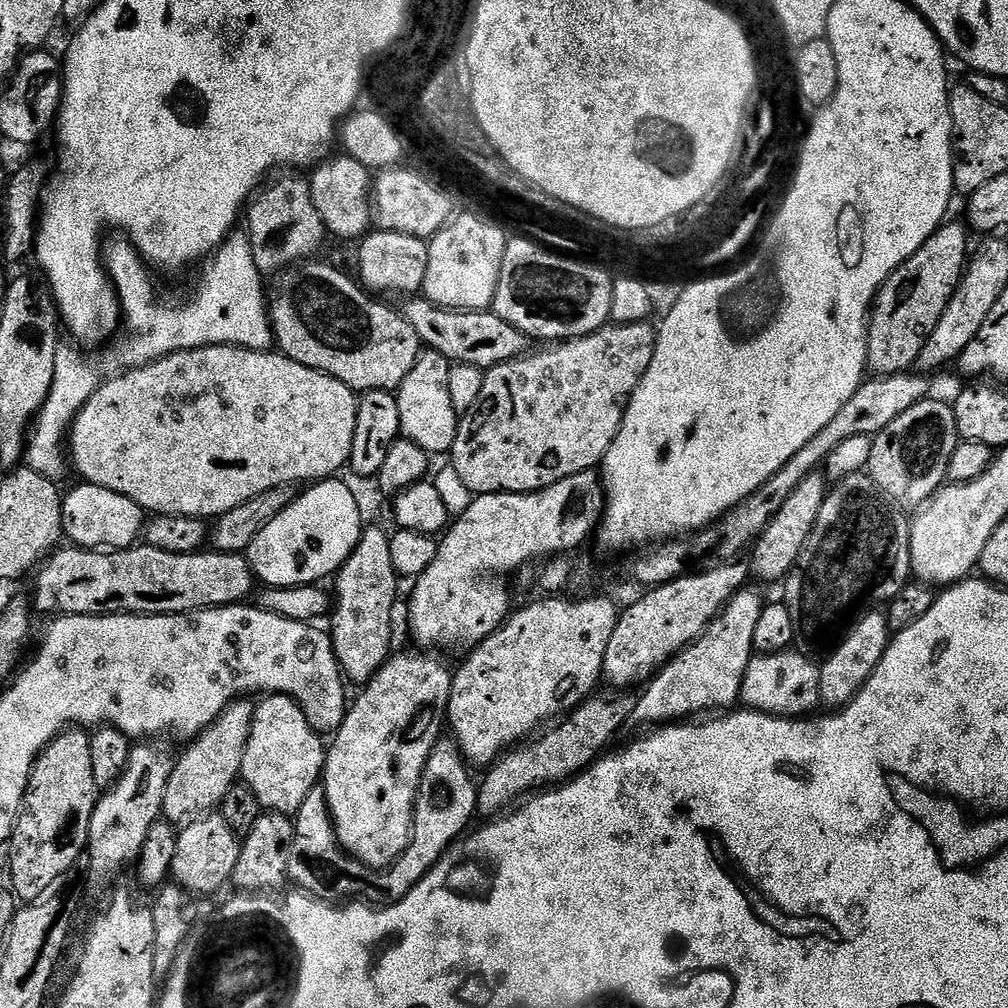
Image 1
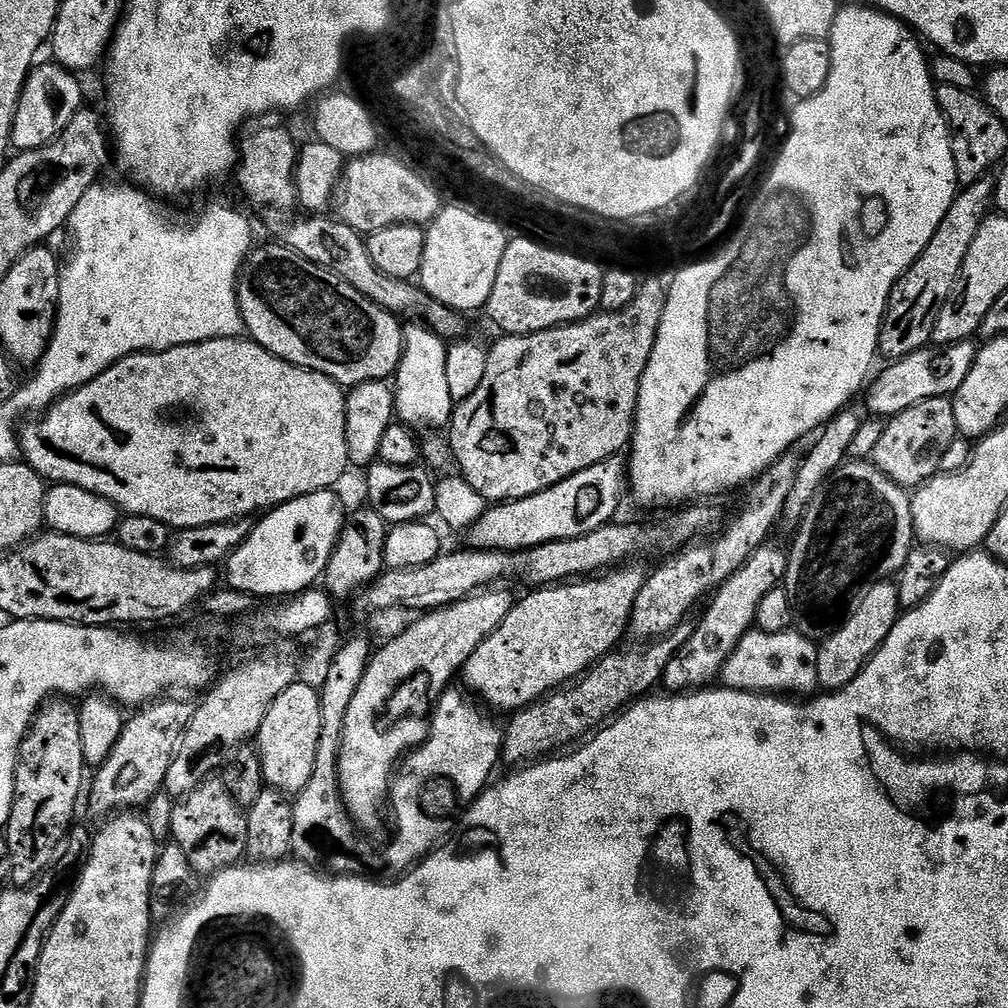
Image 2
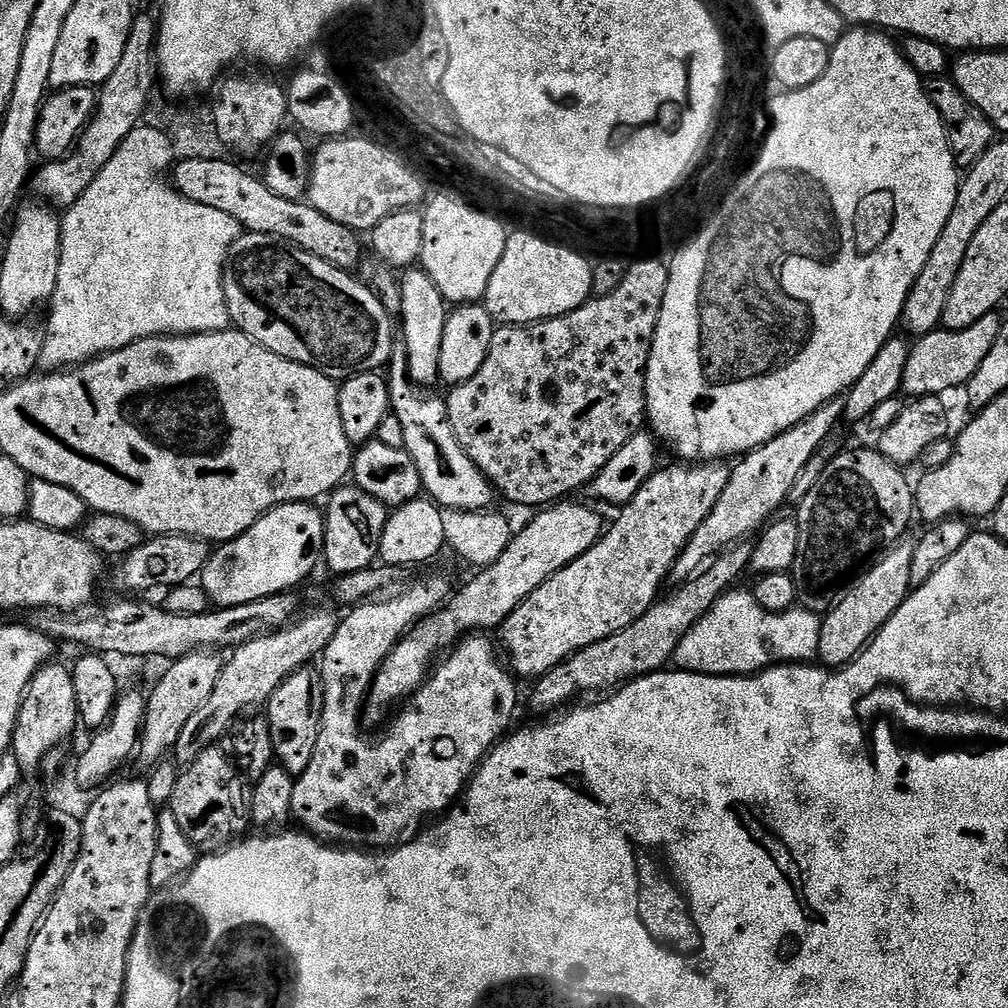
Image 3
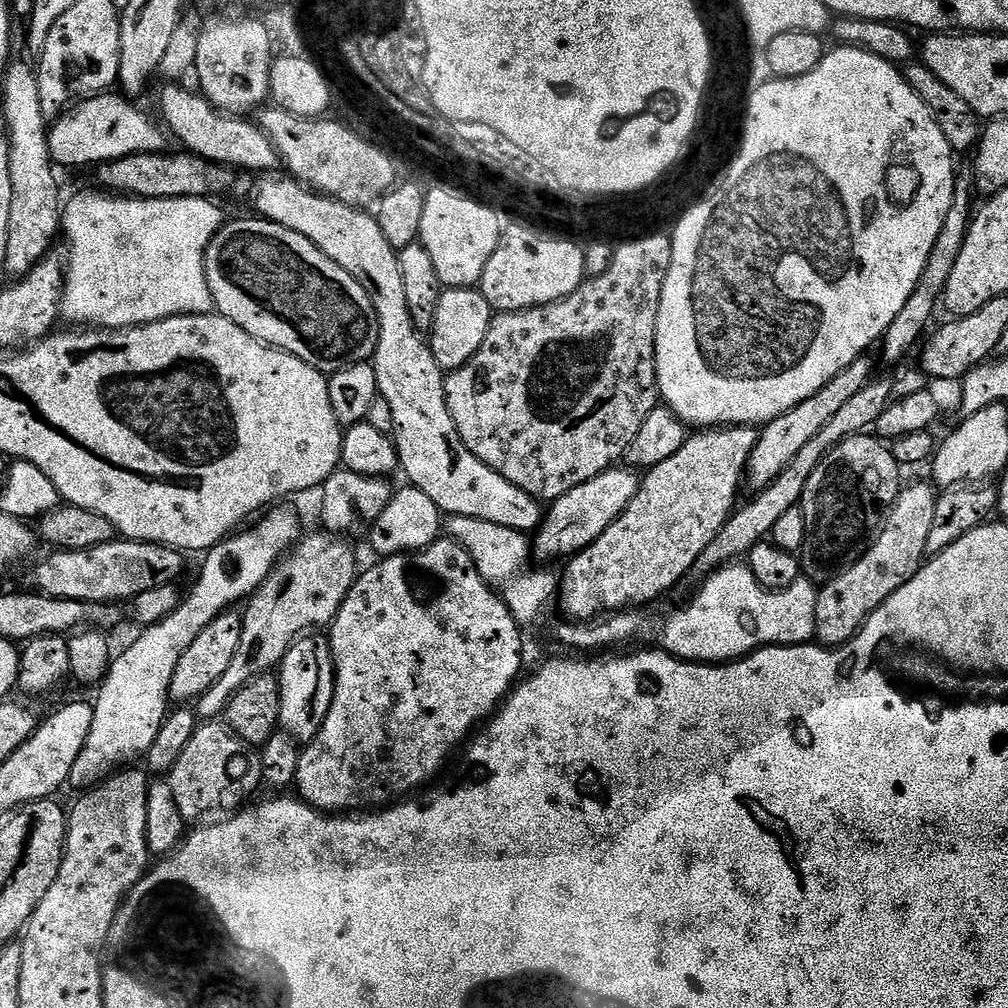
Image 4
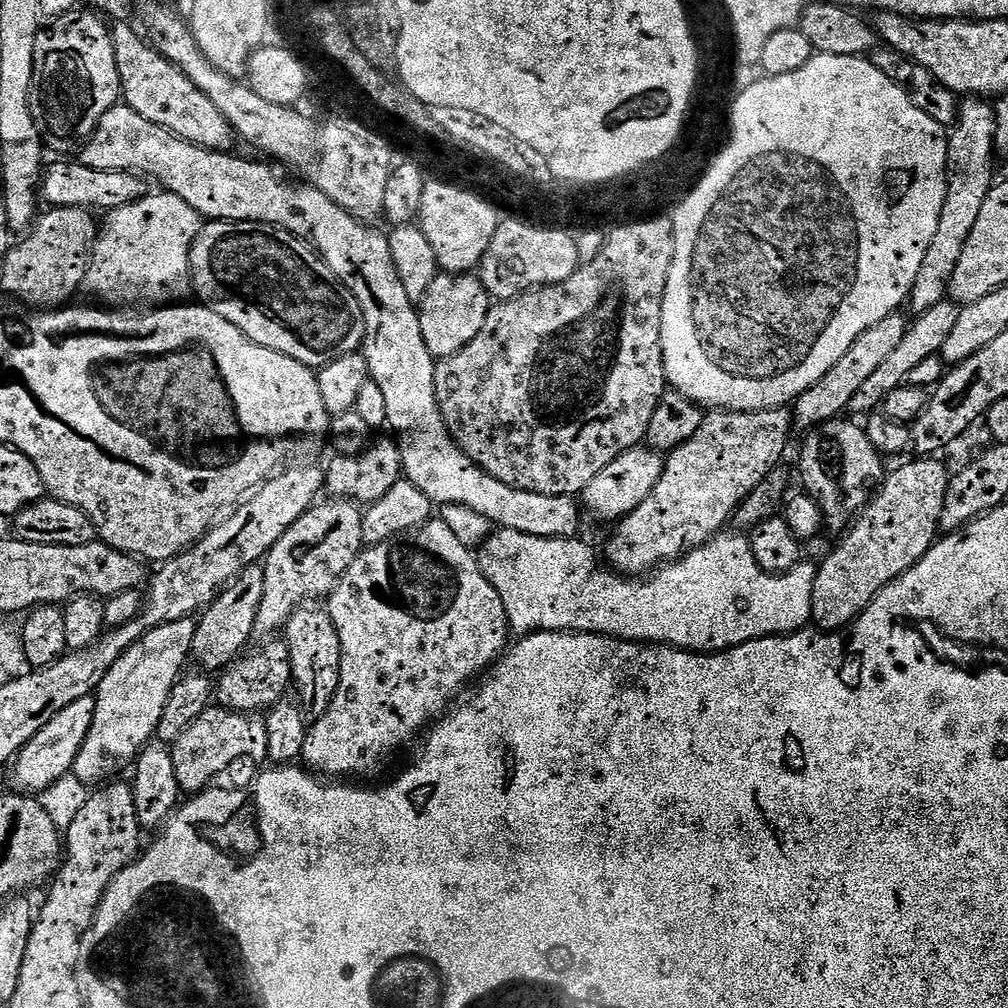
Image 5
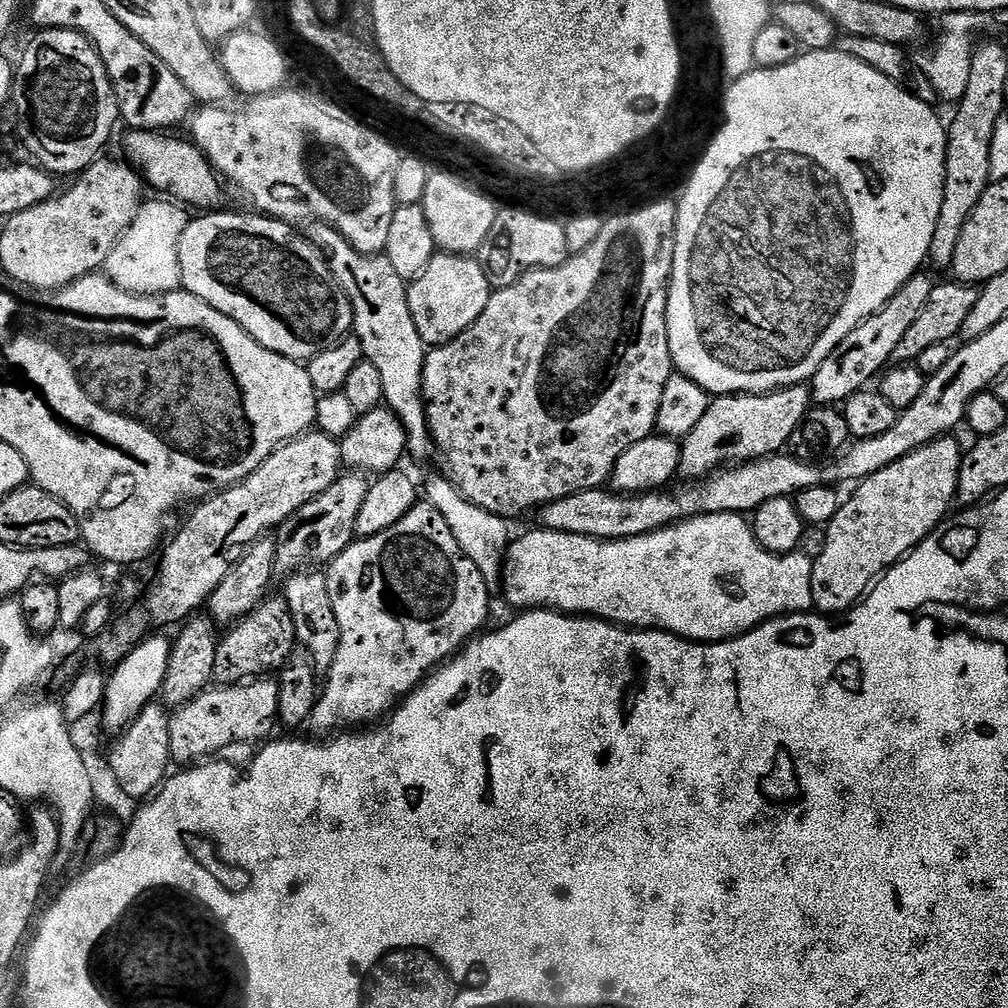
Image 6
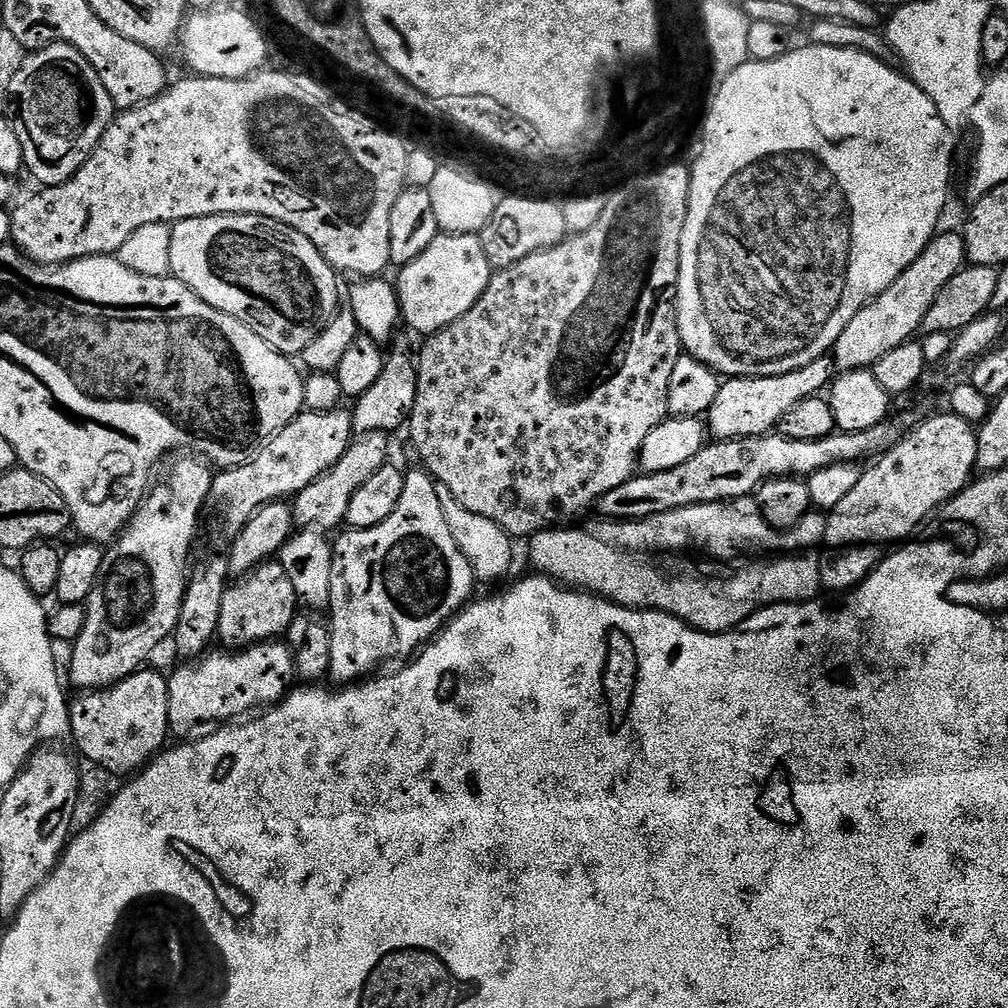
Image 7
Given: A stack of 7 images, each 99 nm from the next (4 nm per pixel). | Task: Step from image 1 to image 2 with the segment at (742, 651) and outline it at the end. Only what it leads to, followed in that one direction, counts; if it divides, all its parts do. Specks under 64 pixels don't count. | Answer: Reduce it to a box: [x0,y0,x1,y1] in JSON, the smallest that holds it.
[663,542,788,694]

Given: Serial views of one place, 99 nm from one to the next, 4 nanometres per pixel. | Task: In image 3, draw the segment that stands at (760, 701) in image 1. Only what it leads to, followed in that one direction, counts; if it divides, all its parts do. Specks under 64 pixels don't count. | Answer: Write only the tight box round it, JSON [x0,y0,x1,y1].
[674,591,821,676]

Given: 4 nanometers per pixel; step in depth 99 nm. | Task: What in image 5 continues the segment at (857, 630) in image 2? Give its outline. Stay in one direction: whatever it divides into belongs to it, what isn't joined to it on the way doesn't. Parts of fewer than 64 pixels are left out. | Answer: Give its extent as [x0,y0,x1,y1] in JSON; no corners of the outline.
[811,458,950,632]

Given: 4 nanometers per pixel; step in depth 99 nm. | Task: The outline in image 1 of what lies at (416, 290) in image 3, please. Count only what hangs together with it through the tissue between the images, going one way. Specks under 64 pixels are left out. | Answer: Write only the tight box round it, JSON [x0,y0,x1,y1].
[395,351,458,454]

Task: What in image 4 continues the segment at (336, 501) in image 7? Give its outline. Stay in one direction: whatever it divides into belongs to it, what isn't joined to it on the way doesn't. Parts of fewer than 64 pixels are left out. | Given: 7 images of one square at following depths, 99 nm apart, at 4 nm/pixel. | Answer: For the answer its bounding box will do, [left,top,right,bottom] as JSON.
[194,530,358,722]

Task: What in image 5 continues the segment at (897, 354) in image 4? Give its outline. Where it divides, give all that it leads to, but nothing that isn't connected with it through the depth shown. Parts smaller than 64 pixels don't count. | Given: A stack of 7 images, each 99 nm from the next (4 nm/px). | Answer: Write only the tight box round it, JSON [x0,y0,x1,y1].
[907,98,998,317]

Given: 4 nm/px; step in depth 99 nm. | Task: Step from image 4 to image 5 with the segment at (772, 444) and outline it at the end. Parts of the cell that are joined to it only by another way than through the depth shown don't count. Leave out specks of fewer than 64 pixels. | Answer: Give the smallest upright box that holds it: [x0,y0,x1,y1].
[794,311,910,430]

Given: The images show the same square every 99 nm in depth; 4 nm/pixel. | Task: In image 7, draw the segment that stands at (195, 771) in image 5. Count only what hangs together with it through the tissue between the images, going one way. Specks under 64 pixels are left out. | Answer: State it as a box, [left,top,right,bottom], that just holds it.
[168,642,297,741]

